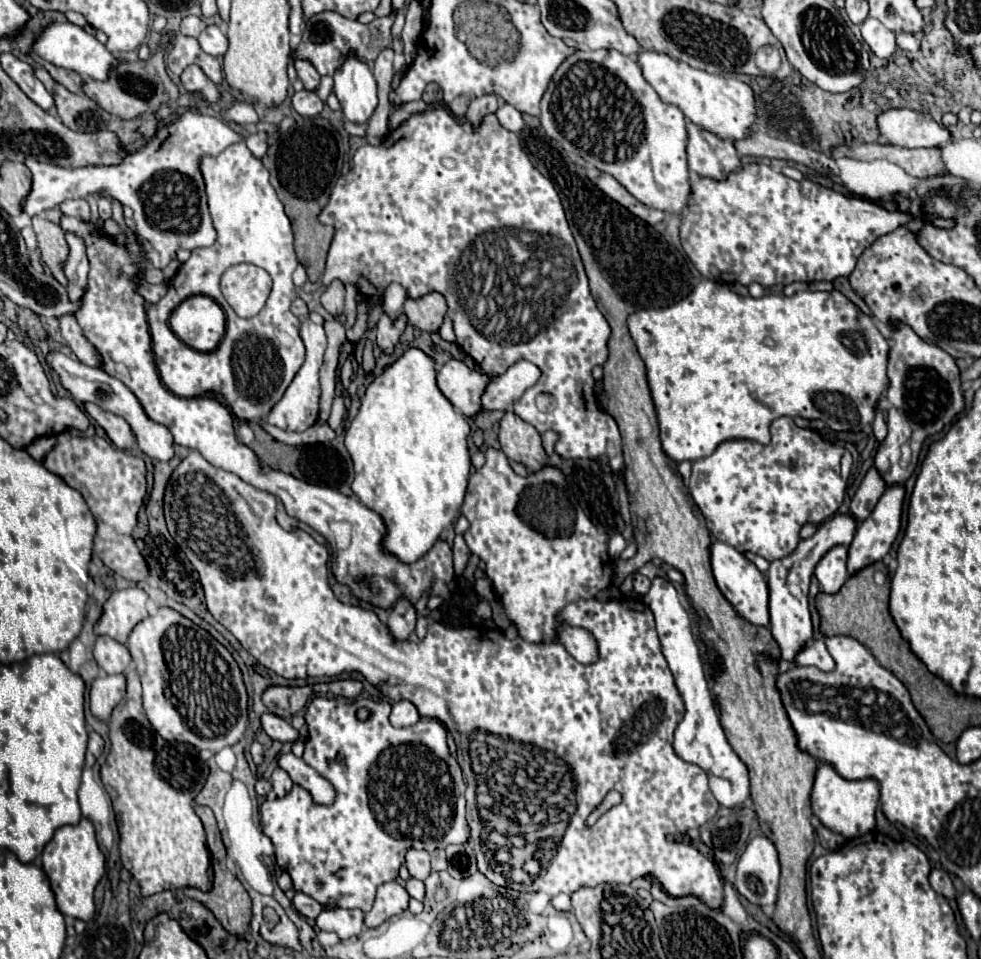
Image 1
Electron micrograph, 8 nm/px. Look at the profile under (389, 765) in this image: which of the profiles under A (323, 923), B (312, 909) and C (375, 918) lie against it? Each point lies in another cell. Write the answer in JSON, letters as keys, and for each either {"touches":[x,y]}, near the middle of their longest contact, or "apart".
{"A":{"touches":[345,908]},"B":{"touches":[312,898]},"C":{"touches":[376,891]}}

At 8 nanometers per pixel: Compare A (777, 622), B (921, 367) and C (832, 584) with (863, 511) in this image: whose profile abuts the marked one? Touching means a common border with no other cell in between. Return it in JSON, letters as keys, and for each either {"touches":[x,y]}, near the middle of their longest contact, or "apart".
{"A":{"touches":[853,518]},"B":{"touches":[880,475]},"C":"apart"}

